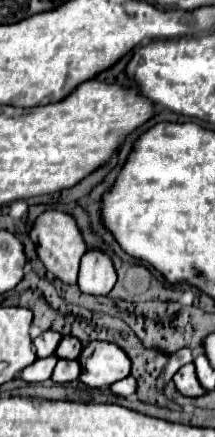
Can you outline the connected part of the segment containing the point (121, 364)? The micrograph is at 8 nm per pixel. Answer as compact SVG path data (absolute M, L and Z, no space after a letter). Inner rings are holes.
M90 342L80 358L80 380L90 388L102 388L118 382L120 378L126 378L130 374L130 358L112 342Z

